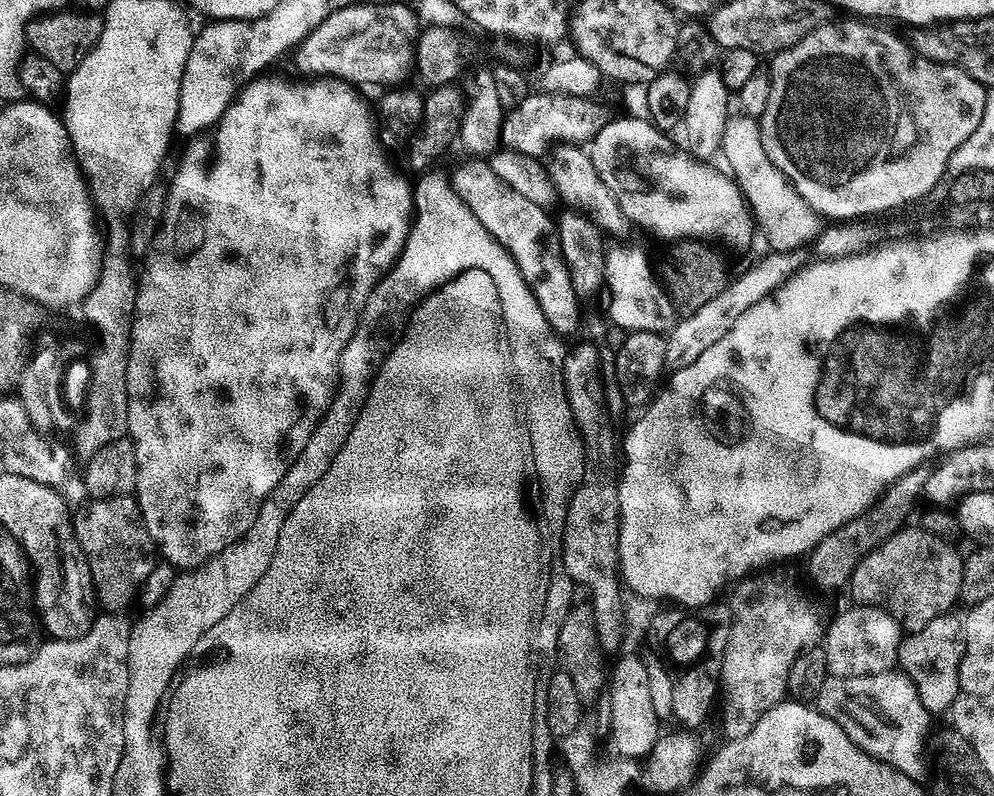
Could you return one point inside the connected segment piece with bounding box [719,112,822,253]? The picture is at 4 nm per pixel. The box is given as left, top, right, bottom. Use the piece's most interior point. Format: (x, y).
(788, 222)

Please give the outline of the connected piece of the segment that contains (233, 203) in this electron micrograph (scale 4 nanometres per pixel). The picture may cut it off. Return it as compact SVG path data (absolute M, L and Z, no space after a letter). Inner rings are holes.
M261 74L244 85L236 93L236 99L222 114L222 118L214 125L212 136L212 152L204 148L203 139L192 138L187 141L188 149L180 160L172 180L168 184L168 197L164 207L164 217L160 223L160 229L156 231L156 241L148 249L144 260L144 272L139 273L138 287L136 289L136 316L132 320L132 339L128 345L128 369L126 370L126 394L128 395L128 436L136 448L136 490L135 497L140 507L140 513L144 519L146 530L150 538L156 544L156 551L169 564L175 564L177 569L191 570L205 564L210 557L217 556L226 546L238 542L254 526L254 522L260 513L260 506L268 499L268 495L282 482L286 470L302 454L306 442L310 442L310 434L320 423L325 412L332 405L332 397L336 395L336 389L341 381L340 378L340 355L352 340L356 328L360 324L360 316L364 313L366 302L370 298L376 284L383 278L385 272L389 272L393 264L400 257L404 249L404 243L408 238L408 232L412 229L414 221L414 184L408 181L390 161L384 157L384 148L376 141L376 120L372 117L374 108L367 104L359 96L357 89L345 80L337 78L312 78L309 84L304 80L283 80L280 76L268 76Z

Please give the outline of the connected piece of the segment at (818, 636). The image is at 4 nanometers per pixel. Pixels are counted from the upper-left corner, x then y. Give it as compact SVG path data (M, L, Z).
M752 574L739 581L732 596L732 625L728 628L718 681L722 689L718 716L720 712L725 741L746 738L754 730L754 722L785 699L790 666L803 652L817 647L826 631L815 606L790 581L764 575L768 574Z

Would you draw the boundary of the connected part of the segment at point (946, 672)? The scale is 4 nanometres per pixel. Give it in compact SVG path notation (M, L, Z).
M945 614L934 618L934 622L926 622L922 630L909 632L900 641L898 650L898 668L914 682L914 690L918 690L918 698L922 698L922 706L930 714L947 713L951 709L954 698L958 698L958 670L964 657L964 625L956 614Z

